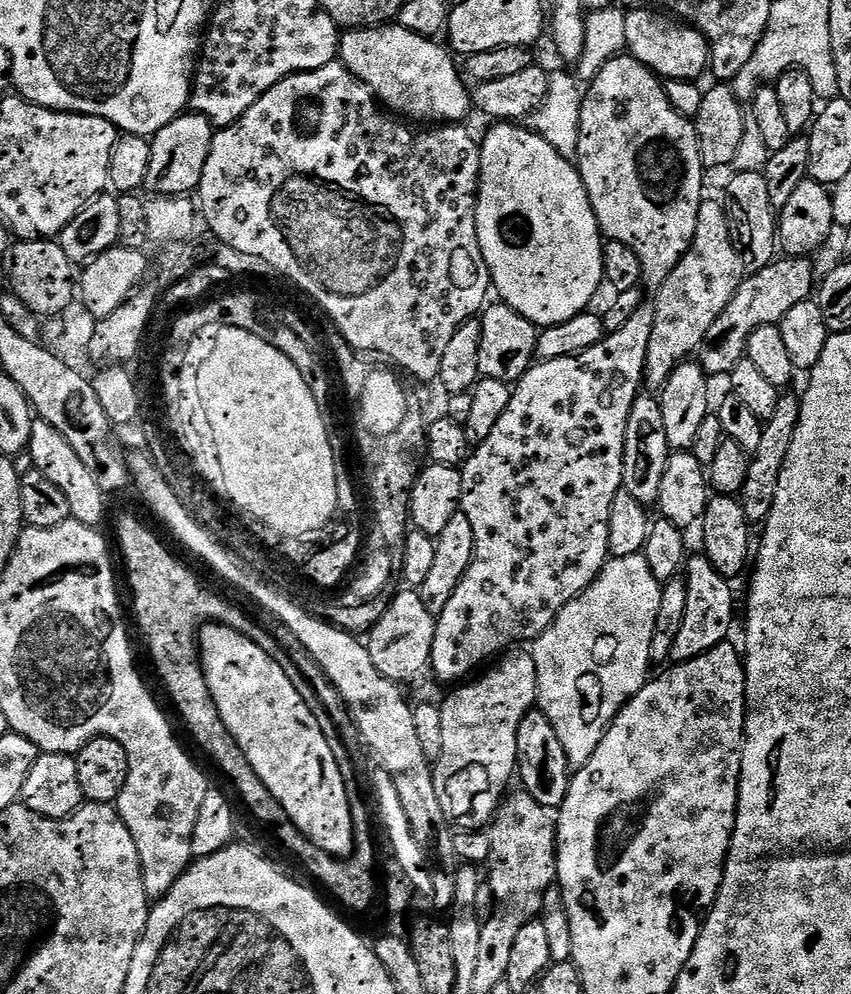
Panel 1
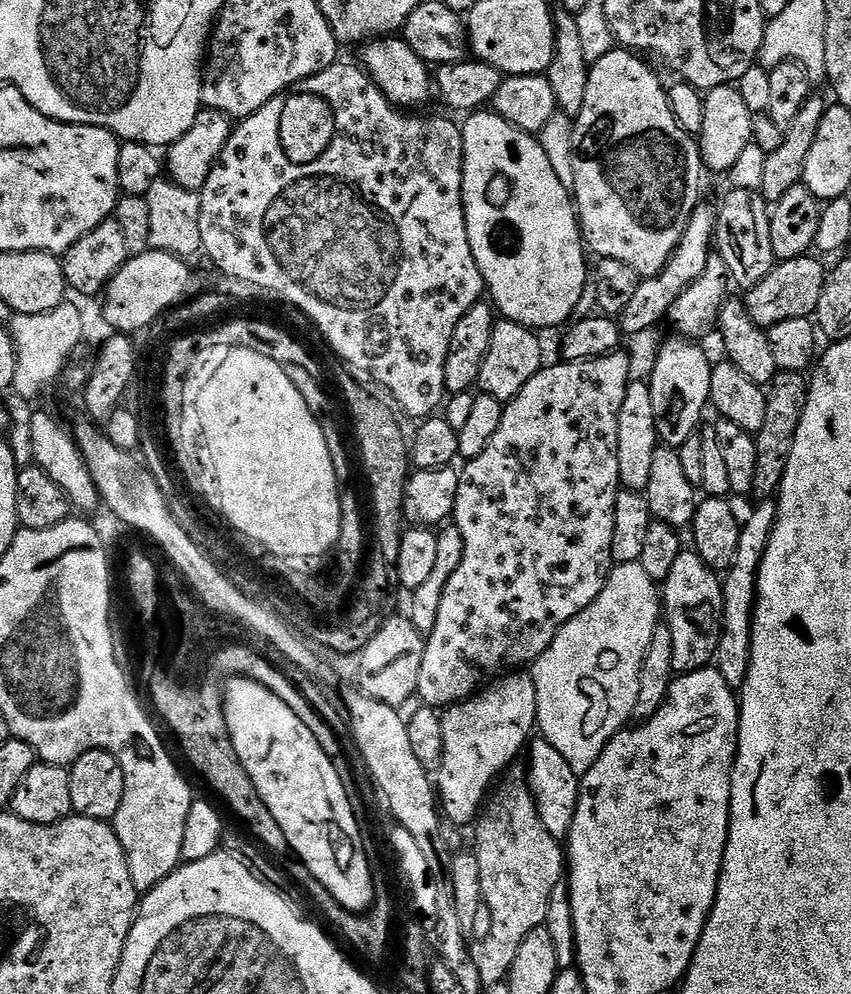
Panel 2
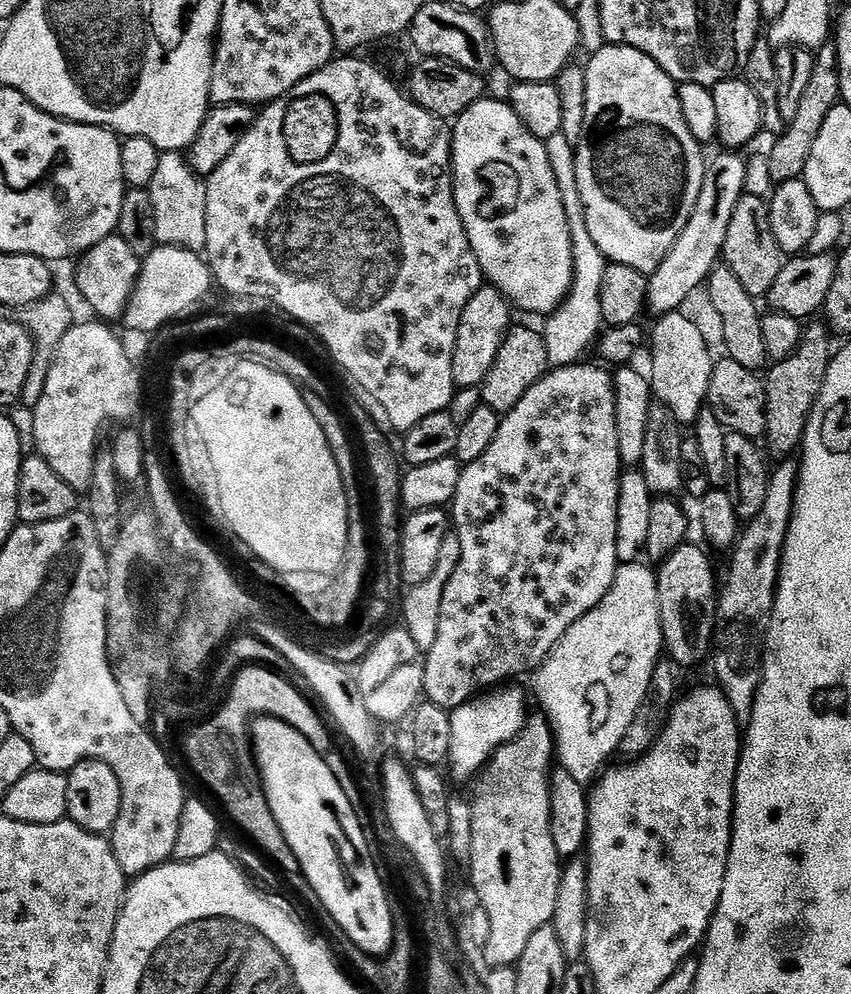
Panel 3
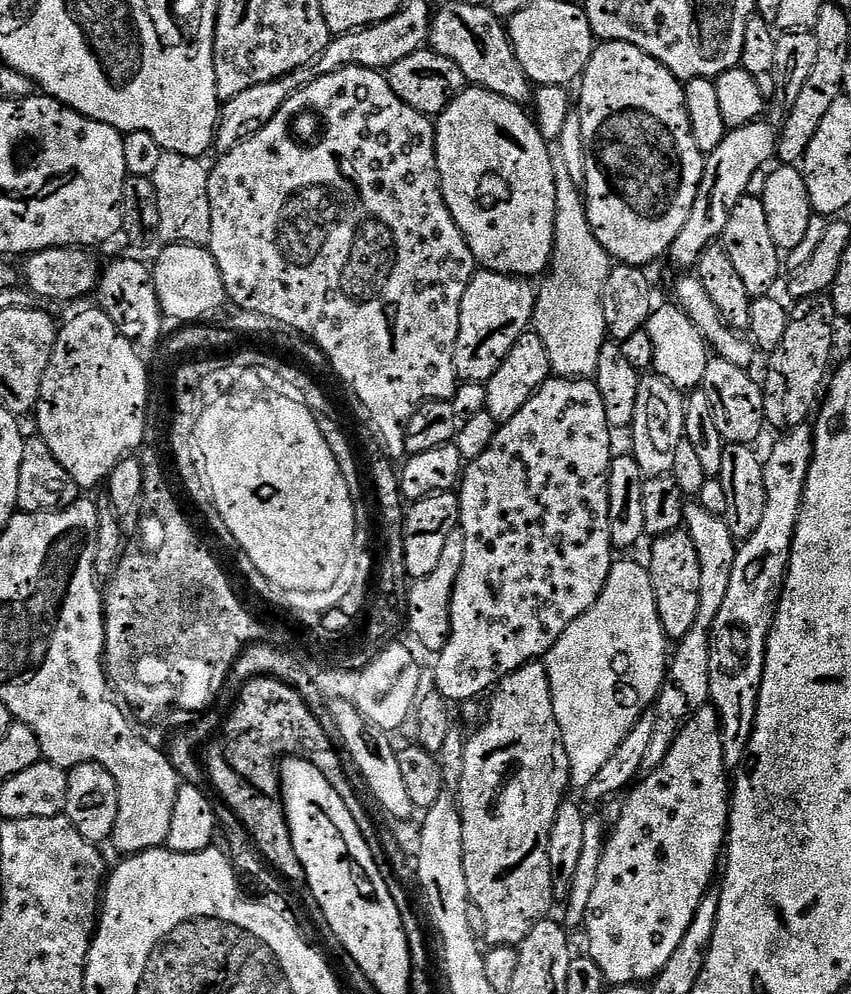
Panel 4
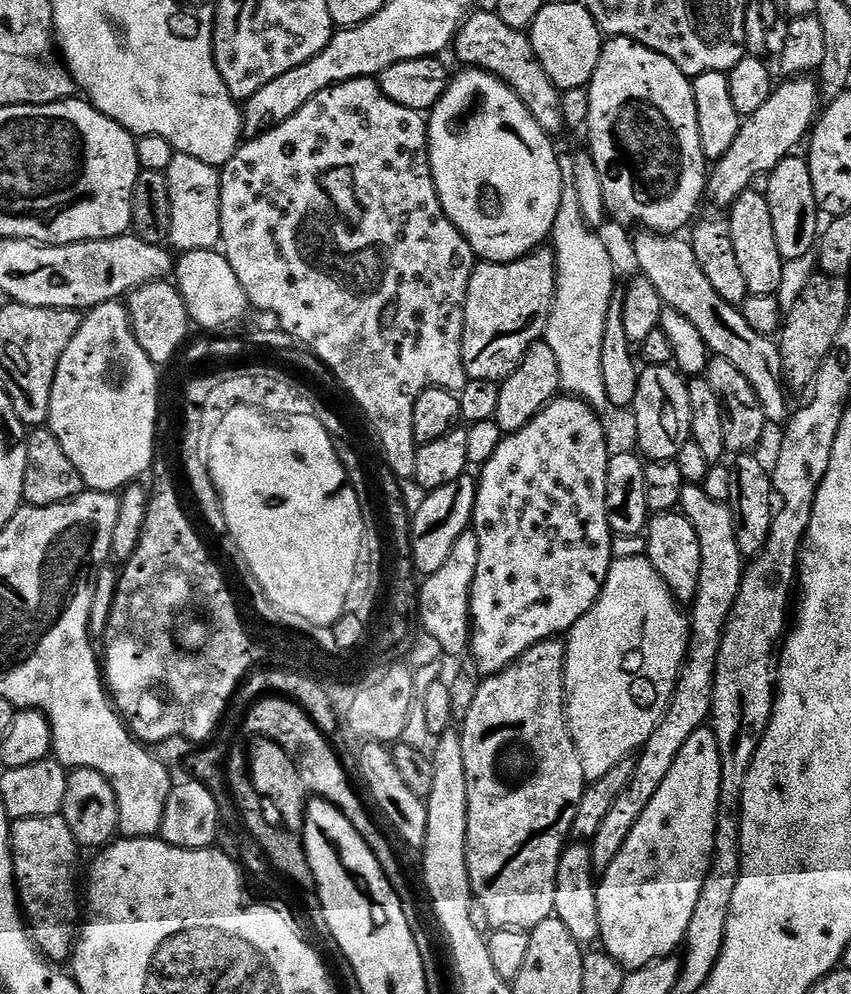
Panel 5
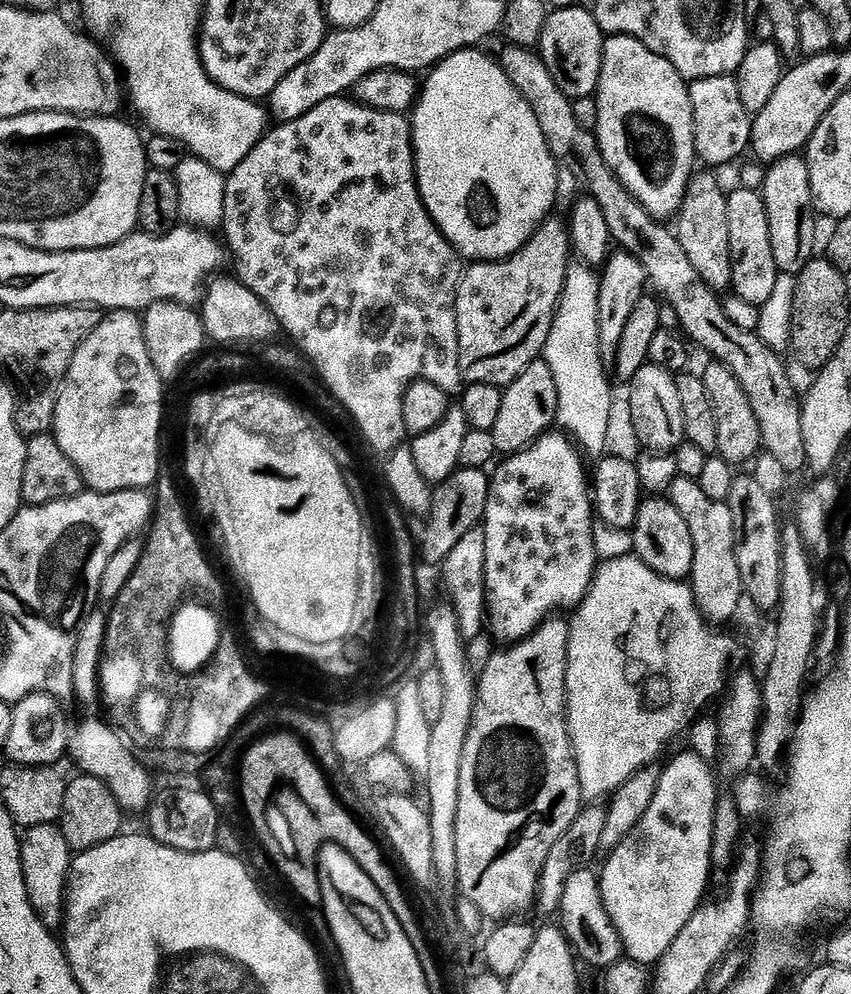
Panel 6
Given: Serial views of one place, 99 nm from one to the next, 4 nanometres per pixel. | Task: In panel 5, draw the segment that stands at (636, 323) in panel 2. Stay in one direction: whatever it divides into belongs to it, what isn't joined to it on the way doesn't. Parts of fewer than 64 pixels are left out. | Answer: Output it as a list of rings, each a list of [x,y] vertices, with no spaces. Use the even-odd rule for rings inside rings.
[[[788,78],[785,84],[775,89],[766,106],[762,106],[750,117],[743,121],[740,136],[736,145],[715,161],[713,170],[706,180],[706,196],[712,199],[723,210],[731,209],[736,199],[753,187],[752,179],[756,171],[767,174],[778,166],[786,157],[793,155],[800,143],[805,143],[818,113],[821,111],[822,93],[817,81],[812,78]]]

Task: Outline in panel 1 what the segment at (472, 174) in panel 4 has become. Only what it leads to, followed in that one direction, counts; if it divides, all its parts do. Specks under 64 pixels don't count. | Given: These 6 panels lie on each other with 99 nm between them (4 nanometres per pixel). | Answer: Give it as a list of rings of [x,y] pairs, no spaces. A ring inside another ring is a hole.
[[[500,122],[485,134],[484,140],[480,144],[480,188],[476,191],[476,229],[478,230],[478,246],[482,250],[484,265],[488,268],[488,279],[501,301],[512,308],[522,318],[526,318],[531,324],[535,324],[537,329],[543,330],[553,328],[559,324],[570,322],[576,316],[589,311],[593,307],[592,299],[596,296],[596,291],[604,284],[604,245],[602,233],[596,215],[590,206],[590,200],[586,194],[586,188],[580,177],[580,173],[573,161],[567,156],[559,156],[544,140],[543,135],[529,130],[524,126],[513,126],[508,122]]]

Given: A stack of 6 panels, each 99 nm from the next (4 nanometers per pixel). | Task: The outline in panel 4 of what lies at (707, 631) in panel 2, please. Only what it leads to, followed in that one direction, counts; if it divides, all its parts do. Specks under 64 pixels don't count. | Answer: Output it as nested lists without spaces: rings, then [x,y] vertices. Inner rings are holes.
[[[684,530],[659,536],[651,544],[652,557],[646,560],[646,567],[654,586],[654,598],[658,602],[658,618],[669,641],[678,642],[686,638],[686,634],[690,634],[698,618],[698,598],[702,586],[702,566],[698,566],[698,550],[694,550],[694,542]]]

